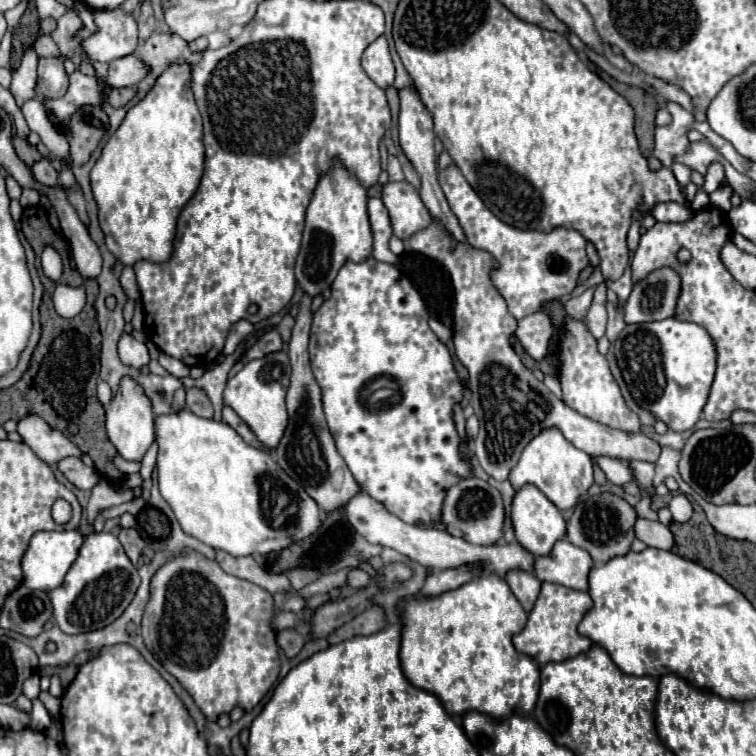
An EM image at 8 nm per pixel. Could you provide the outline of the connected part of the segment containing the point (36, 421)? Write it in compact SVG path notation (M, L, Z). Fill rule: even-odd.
M29 413L17 423L17 433L45 463L57 463L67 455L83 455L75 443L71 443L61 431L51 429L45 419L35 413Z

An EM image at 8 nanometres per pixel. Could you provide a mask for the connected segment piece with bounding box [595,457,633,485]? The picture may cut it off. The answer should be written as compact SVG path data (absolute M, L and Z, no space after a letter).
M595 457L595 461L599 463L599 467L605 471L607 479L617 483L617 485L623 485L623 483L629 483L633 481L633 475L631 475L631 469L627 465L623 465L619 459L607 459L607 457Z

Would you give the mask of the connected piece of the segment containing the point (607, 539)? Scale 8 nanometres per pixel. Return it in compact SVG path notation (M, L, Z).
M607 491L591 495L575 505L575 511L567 521L567 541L585 549L595 565L607 563L607 559L625 555L631 549L631 543L635 541L635 529L633 529L635 521L637 513L623 497Z

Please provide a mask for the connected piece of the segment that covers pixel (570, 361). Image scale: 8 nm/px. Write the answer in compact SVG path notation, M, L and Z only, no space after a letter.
M567 317L563 327L563 337L559 341L557 357L559 357L559 383L561 383L565 405L613 429L623 429L623 431L641 429L639 417L627 407L621 389L615 377L611 375L607 359L597 351L597 339L591 335L591 331L583 321Z

